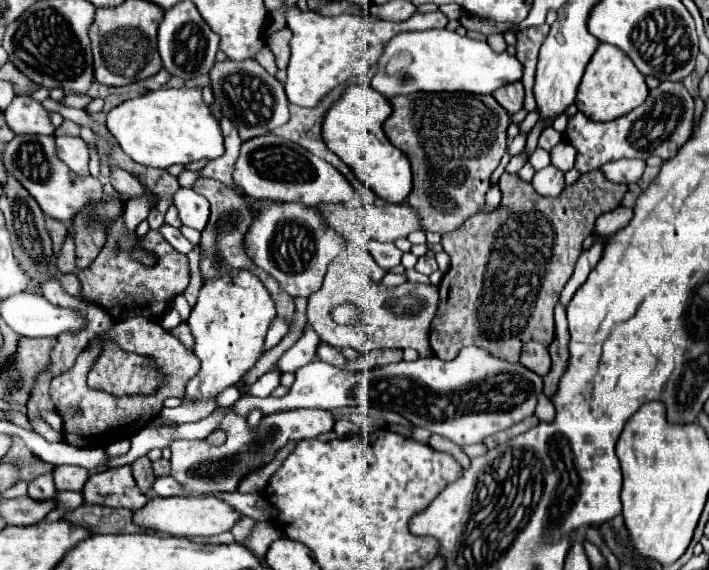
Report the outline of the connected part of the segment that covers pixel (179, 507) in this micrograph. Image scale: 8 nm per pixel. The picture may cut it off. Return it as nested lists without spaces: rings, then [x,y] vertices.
[[[198,495],[198,497],[170,497],[170,499],[150,499],[146,507],[134,511],[134,519],[146,527],[146,531],[156,531],[174,537],[192,537],[192,535],[218,535],[226,533],[242,519],[242,513],[236,511],[232,505],[222,501],[214,495]]]

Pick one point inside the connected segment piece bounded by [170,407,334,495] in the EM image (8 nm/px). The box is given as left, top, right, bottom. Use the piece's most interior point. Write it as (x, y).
(199, 467)

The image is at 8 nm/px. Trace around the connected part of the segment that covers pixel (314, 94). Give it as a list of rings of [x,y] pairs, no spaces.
[[[292,7],[286,15],[288,27],[292,31],[290,47],[292,57],[288,65],[288,79],[284,83],[286,95],[290,103],[302,105],[302,107],[314,107],[320,103],[320,99],[334,89],[336,85],[366,73],[382,55],[384,45],[398,33],[404,31],[426,31],[426,29],[444,29],[448,25],[448,19],[442,11],[434,13],[416,13],[408,21],[392,23],[382,21],[378,17],[356,17],[356,15],[338,15],[338,17],[324,17],[314,11],[300,11],[298,7]]]

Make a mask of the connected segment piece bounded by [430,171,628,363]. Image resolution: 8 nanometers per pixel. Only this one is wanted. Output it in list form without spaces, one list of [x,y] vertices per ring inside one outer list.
[[[602,171],[584,173],[574,185],[566,187],[558,197],[538,197],[530,183],[524,183],[514,173],[500,177],[502,201],[494,213],[470,217],[462,227],[442,235],[442,247],[450,255],[452,269],[442,277],[438,313],[430,325],[430,347],[440,359],[454,359],[462,347],[482,347],[498,359],[516,363],[520,349],[528,341],[540,341],[550,345],[554,339],[554,305],[560,299],[560,291],[574,273],[574,265],[582,253],[584,239],[592,233],[594,221],[608,211],[614,211],[626,185],[608,181]]]

